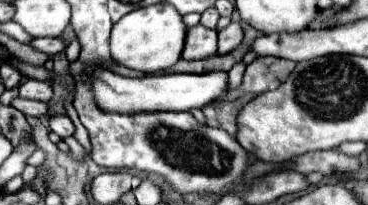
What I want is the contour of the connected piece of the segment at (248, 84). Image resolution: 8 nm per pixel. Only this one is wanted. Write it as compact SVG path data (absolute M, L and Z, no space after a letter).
M265 56L265 58L255 58L251 64L245 68L243 84L237 92L227 92L223 101L235 101L243 92L253 92L253 94L263 94L267 90L275 90L279 84L287 80L291 70L295 68L295 62L285 60L285 58L275 58L275 56Z

